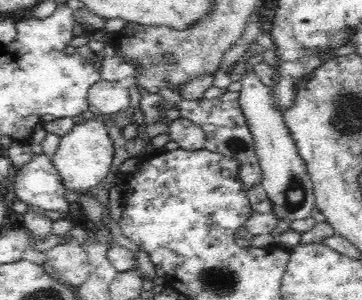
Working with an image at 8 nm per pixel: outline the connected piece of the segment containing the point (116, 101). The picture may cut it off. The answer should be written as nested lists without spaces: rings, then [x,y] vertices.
[[[100,80],[89,91],[88,103],[99,109],[99,114],[113,115],[131,105],[126,83]]]

